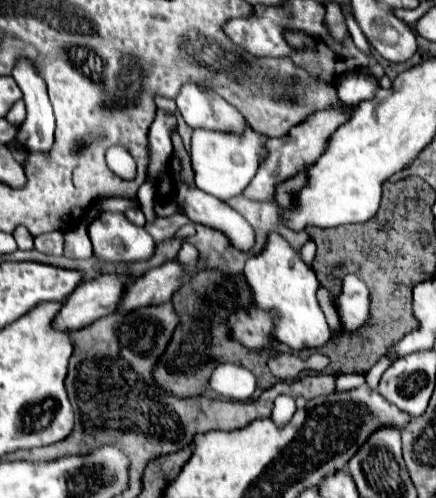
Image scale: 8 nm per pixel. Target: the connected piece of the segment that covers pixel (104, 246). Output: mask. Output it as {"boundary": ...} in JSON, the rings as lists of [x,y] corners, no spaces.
{"boundary":[[[104,214],[104,218],[96,218],[96,222],[90,222],[88,234],[94,246],[94,256],[104,260],[104,262],[144,262],[154,256],[156,244],[152,236],[144,230],[134,226],[124,218],[124,214]]]}

